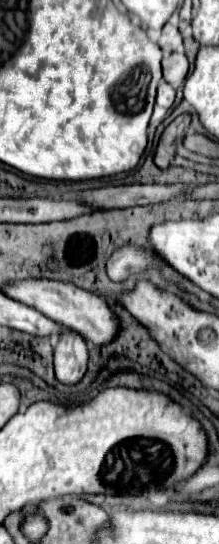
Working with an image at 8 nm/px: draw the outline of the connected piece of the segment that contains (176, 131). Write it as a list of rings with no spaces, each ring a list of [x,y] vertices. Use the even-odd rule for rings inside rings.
[[[189,114],[181,115],[172,121],[161,135],[160,141],[155,150],[155,164],[161,170],[167,170],[173,162],[175,156],[176,142],[180,136],[183,136],[183,131],[189,128],[191,117]]]

